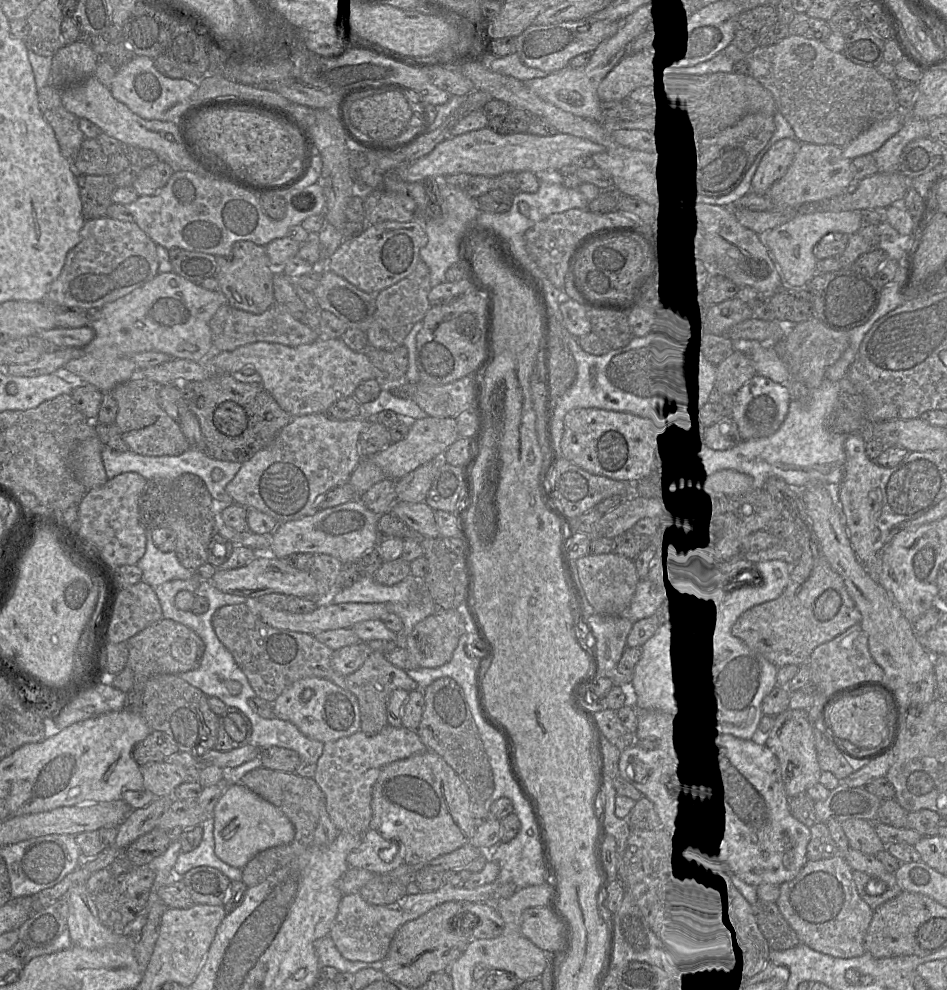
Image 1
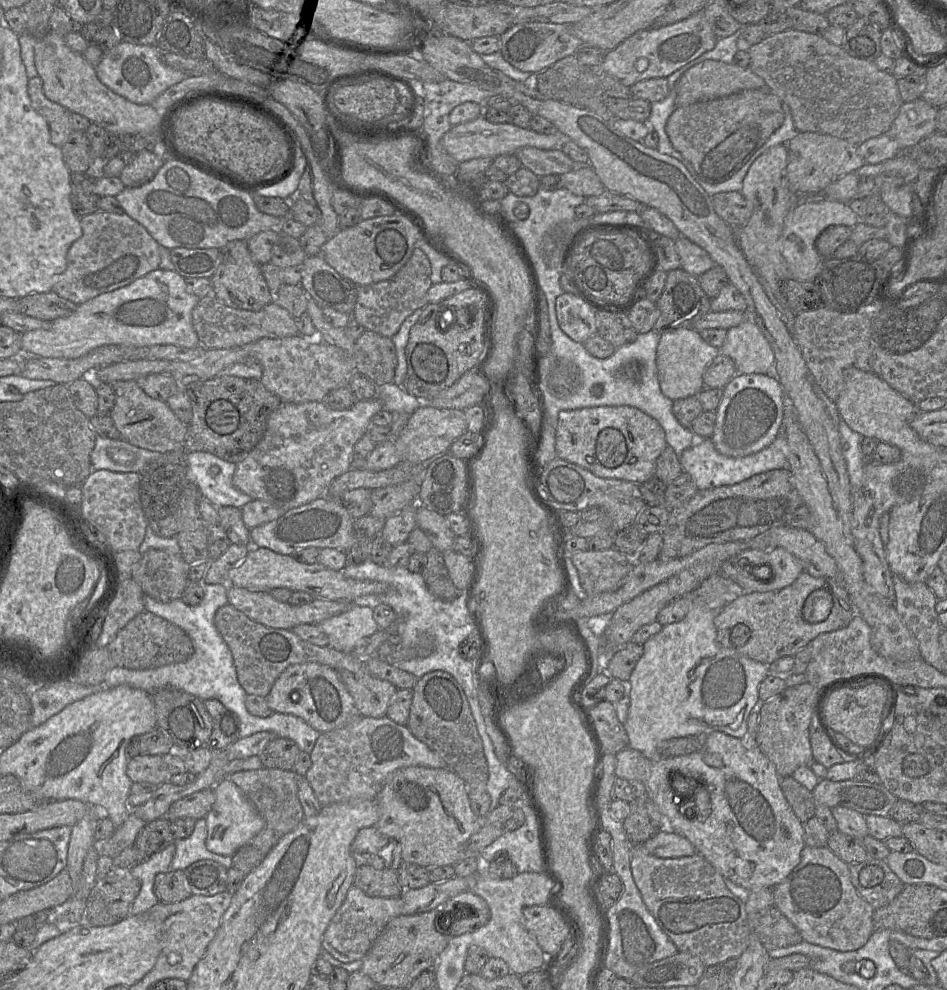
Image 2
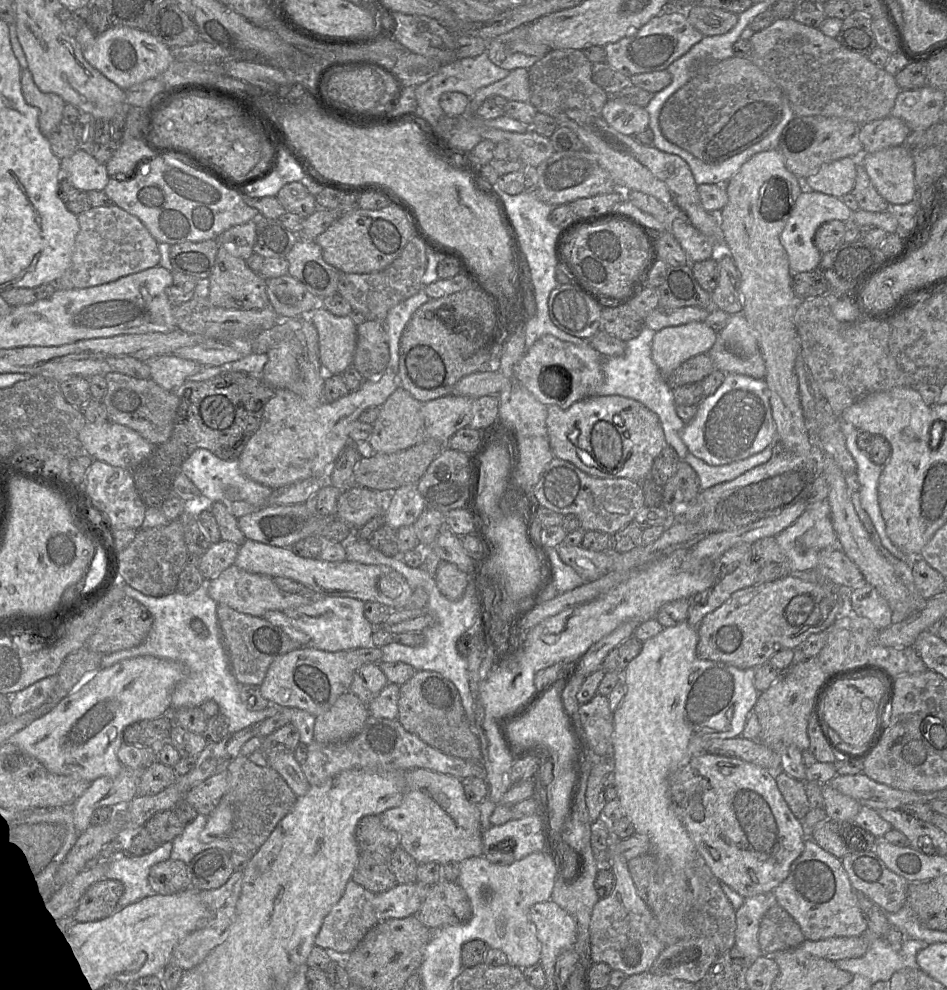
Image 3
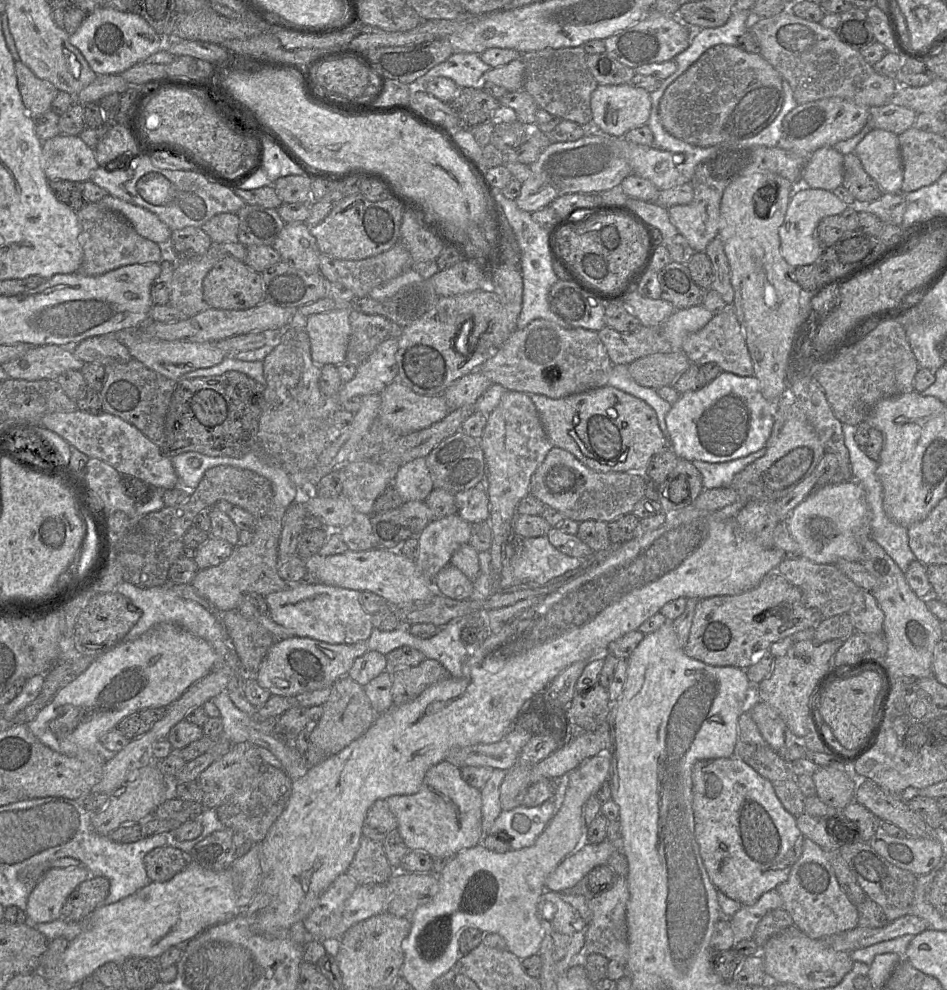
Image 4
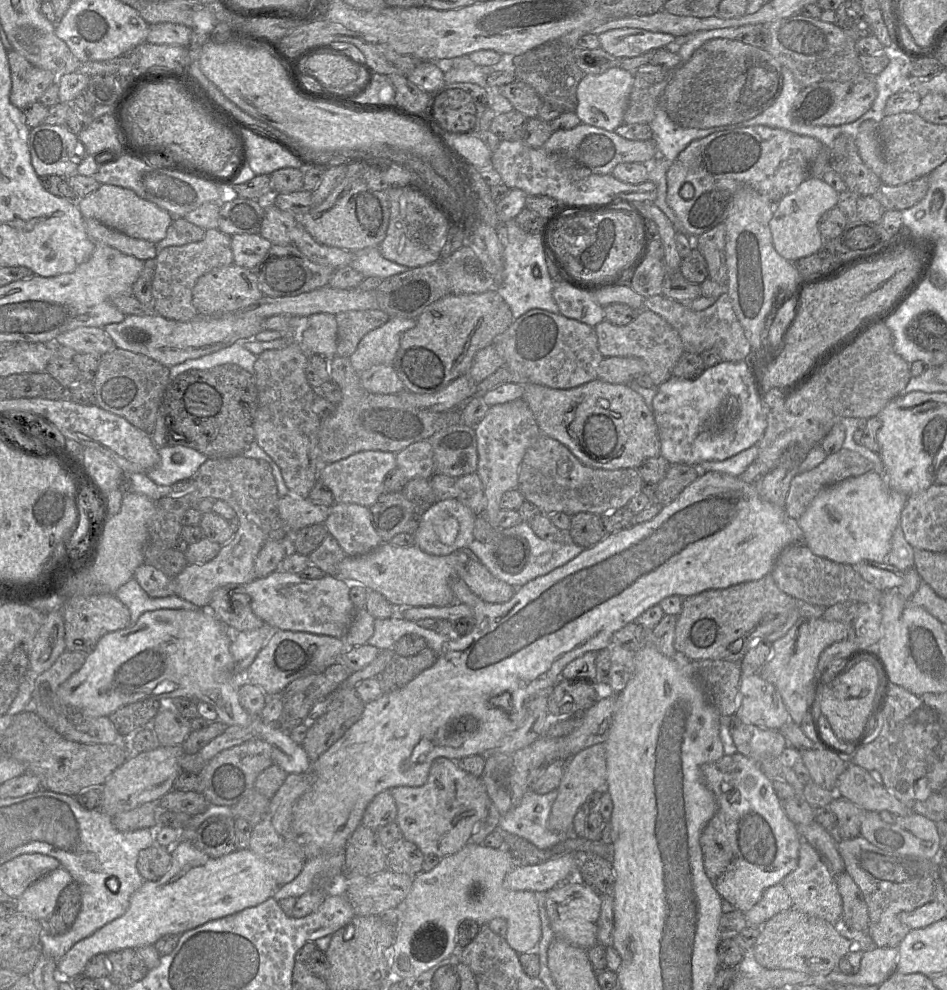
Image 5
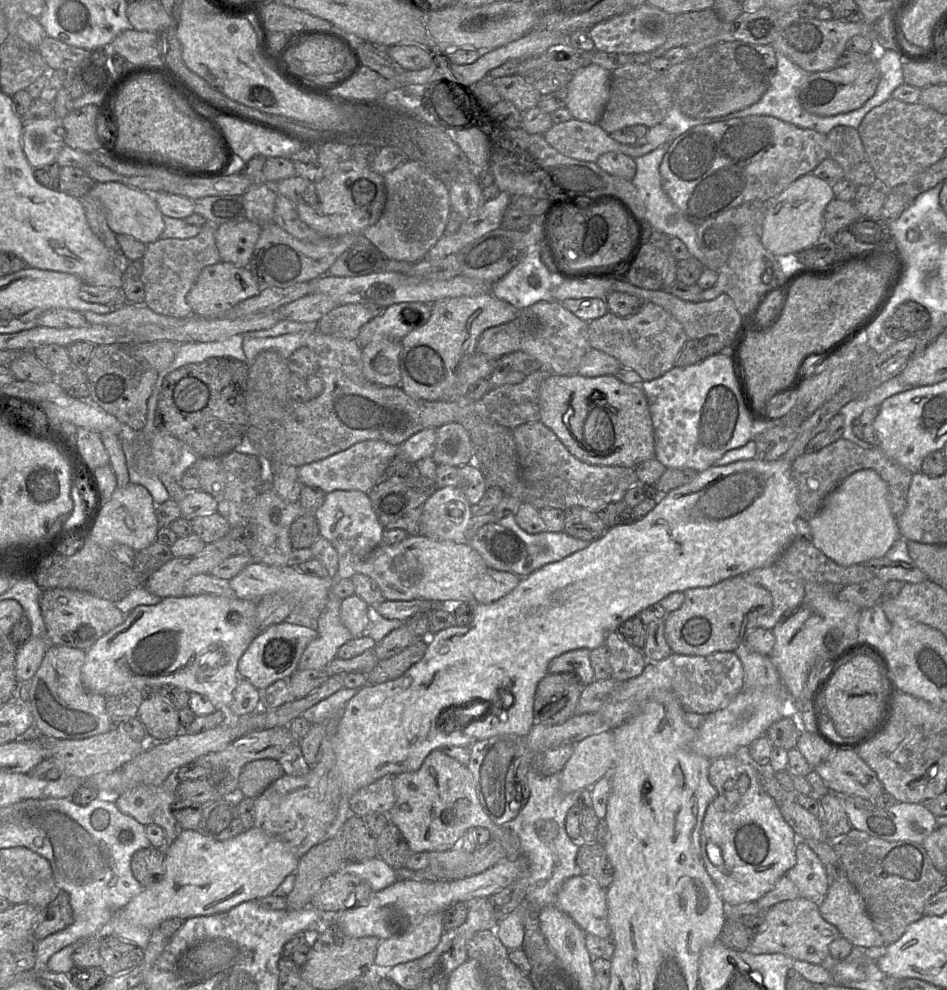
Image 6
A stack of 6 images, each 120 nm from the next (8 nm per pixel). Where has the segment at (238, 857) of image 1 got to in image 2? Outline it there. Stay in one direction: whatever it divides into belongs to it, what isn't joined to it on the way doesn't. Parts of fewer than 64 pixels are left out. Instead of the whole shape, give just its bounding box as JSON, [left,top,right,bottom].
[206,778,265,856]

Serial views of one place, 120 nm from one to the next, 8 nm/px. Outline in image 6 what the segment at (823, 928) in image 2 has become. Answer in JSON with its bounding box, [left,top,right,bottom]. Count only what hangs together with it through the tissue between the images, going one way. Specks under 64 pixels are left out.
[785,840,829,905]

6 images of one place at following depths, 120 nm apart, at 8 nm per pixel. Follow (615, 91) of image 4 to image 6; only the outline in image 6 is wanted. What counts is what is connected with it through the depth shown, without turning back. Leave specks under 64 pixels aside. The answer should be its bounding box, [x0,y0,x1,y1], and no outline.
[566,64,611,124]

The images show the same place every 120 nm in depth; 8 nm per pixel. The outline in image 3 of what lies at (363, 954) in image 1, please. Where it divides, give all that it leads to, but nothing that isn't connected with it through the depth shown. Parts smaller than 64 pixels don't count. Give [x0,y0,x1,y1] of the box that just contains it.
[315,879,379,954]

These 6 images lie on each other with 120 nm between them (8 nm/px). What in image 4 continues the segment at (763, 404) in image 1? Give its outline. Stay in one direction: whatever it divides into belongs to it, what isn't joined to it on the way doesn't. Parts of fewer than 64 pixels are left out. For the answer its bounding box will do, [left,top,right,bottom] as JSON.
[665,371,774,462]

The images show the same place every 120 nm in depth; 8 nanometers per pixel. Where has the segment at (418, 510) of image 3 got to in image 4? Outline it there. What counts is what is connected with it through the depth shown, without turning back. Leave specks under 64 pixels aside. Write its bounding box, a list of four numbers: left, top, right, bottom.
[392,458,434,504]

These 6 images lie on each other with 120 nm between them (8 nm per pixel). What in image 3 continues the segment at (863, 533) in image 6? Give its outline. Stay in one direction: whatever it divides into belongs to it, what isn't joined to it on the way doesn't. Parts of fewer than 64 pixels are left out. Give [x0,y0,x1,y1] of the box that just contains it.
[776,500,839,573]

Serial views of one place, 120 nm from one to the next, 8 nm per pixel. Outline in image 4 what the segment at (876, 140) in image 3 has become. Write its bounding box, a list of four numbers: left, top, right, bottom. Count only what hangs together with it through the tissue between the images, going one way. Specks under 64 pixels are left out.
[869,103,917,135]

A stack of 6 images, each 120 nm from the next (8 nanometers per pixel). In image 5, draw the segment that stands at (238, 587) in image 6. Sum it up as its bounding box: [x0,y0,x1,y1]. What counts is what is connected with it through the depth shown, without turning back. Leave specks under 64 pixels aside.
[244,570,355,638]

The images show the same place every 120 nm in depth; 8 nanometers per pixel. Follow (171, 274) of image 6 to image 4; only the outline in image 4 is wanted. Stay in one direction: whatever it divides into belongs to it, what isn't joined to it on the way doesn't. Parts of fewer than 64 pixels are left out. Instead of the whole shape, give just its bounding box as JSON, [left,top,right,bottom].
[168,242,246,317]

